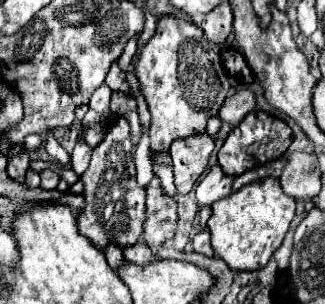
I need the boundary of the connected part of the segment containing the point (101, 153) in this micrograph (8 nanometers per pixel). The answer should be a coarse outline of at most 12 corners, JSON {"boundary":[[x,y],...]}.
{"boundary":[[130,125],[94,147],[78,231],[100,251],[140,243],[146,191]]}

